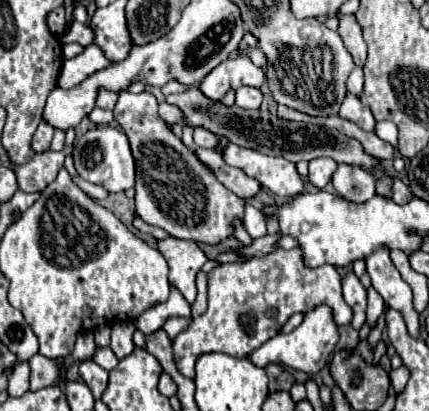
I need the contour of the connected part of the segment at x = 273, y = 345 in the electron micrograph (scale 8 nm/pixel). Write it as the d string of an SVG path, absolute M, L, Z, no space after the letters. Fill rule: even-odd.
M320 304L314 310L306 312L302 324L296 326L290 334L276 334L266 344L256 348L248 358L260 368L264 368L268 362L274 362L274 364L280 362L280 364L286 364L290 368L302 370L306 374L316 374L318 370L322 370L326 366L328 356L332 354L338 340L340 340L340 332L338 332L338 326L334 322L334 312L330 306Z

